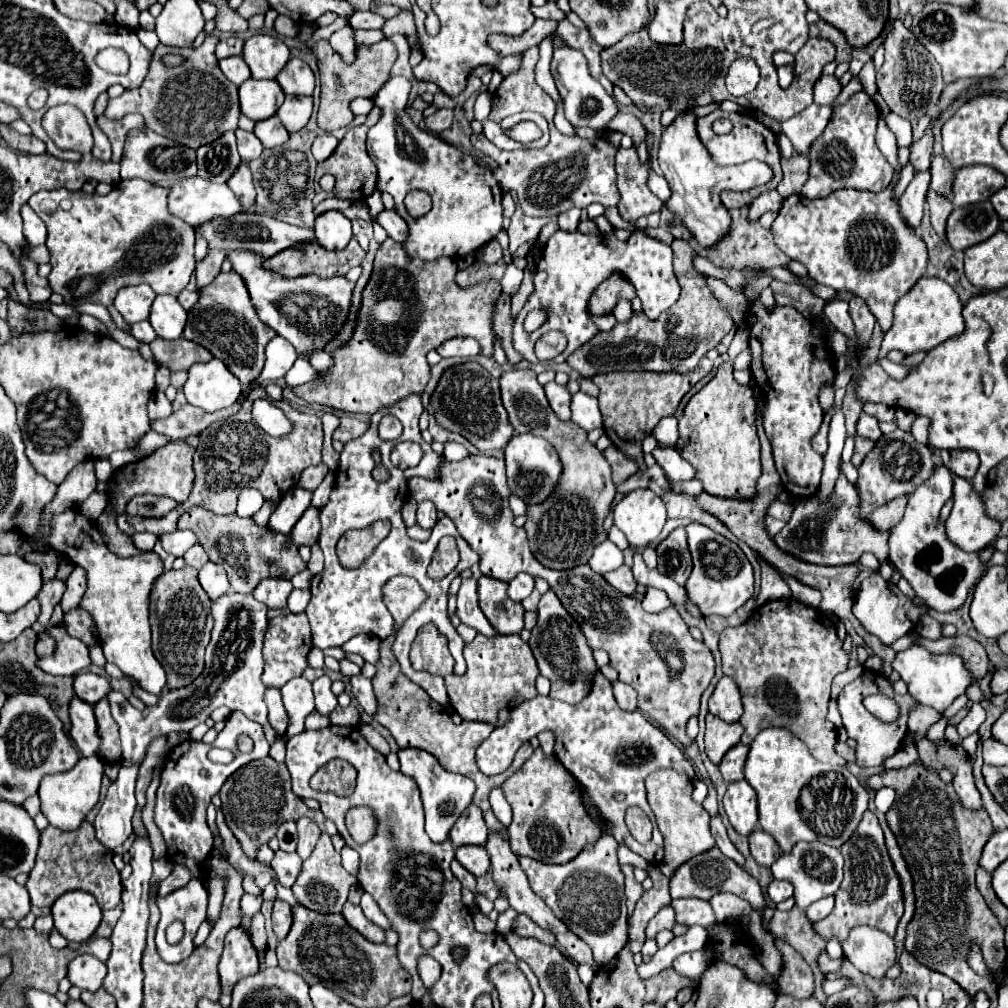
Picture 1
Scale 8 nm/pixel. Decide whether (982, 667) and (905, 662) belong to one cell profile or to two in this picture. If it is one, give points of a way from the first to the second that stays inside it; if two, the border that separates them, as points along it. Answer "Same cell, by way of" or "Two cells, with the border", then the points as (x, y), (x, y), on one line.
Two cells, with the border (919, 645), (935, 654), (953, 653), (958, 655), (958, 657), (962, 658), (964, 665), (967, 666), (967, 670), (971, 673), (973, 680)

